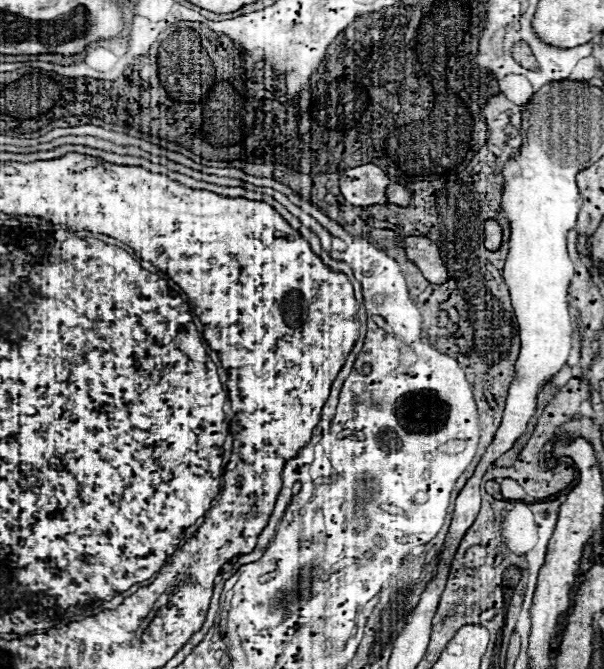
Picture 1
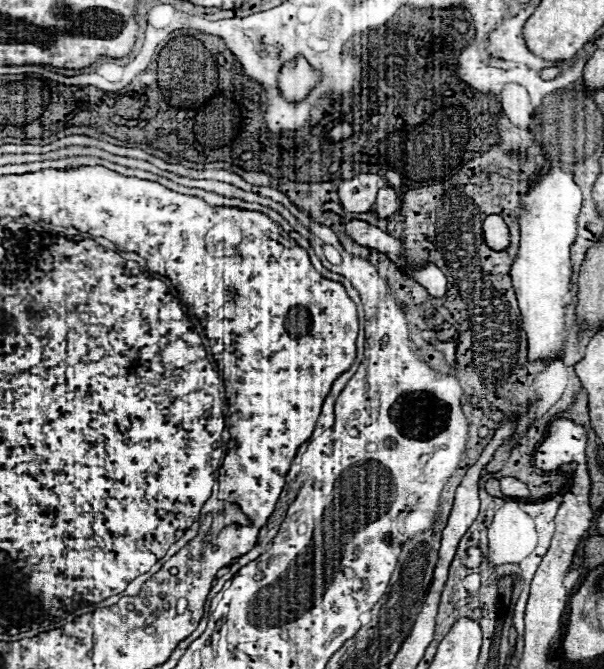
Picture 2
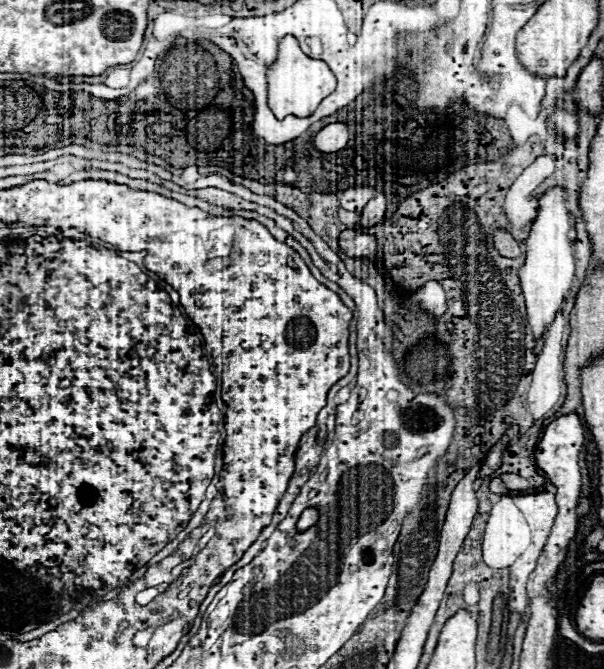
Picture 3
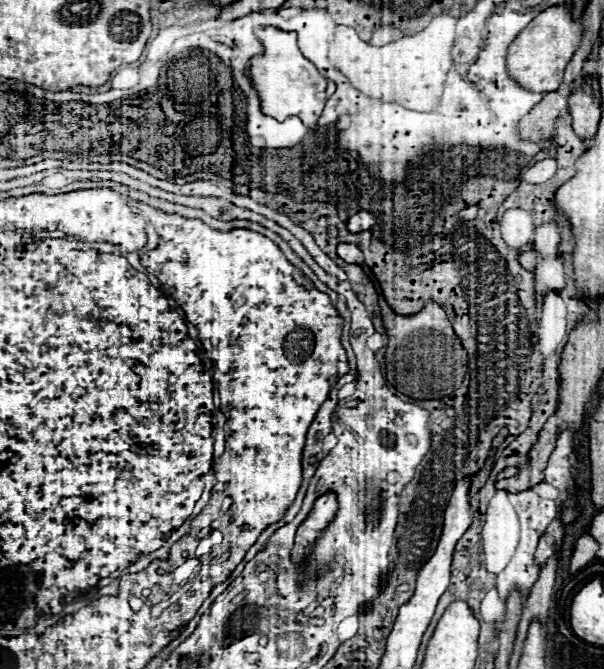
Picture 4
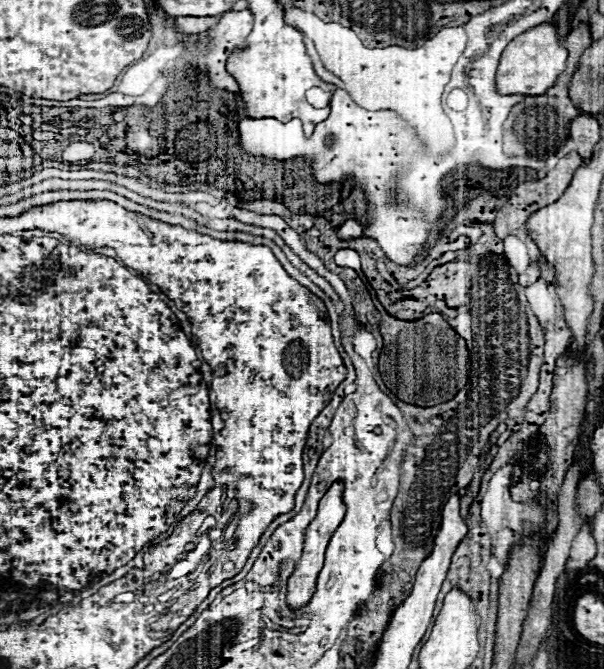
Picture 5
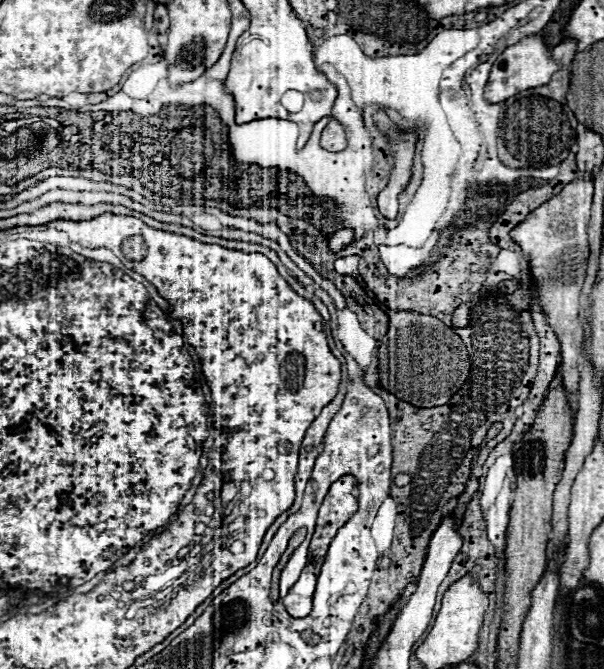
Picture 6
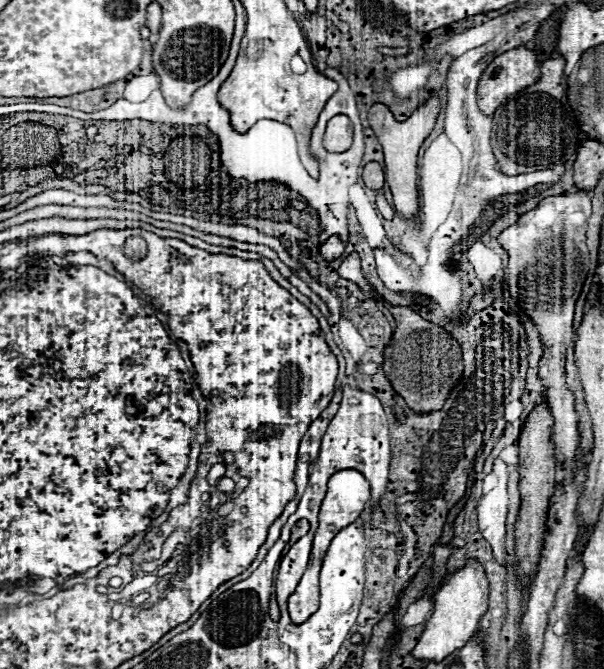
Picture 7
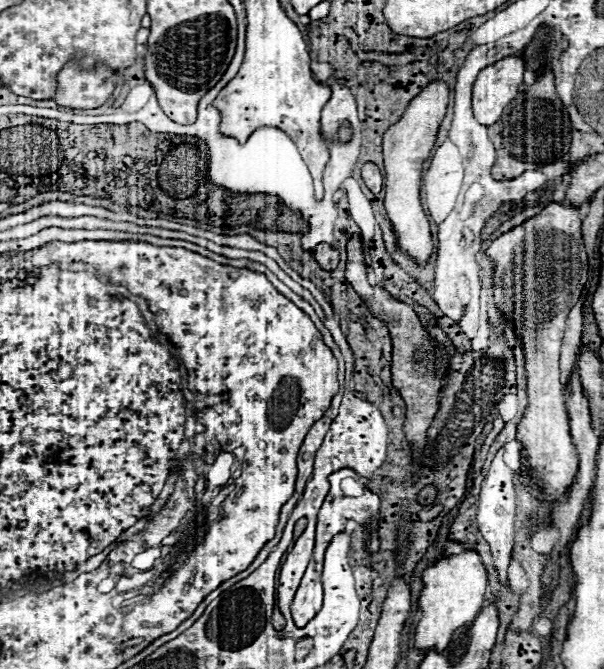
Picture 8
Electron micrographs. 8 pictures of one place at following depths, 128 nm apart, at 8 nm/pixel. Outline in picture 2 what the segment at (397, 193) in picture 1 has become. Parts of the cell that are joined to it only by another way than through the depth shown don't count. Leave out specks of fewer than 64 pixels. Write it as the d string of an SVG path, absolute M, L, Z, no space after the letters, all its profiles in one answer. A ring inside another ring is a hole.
M388 186L388 188L378 190L378 198L376 198L376 204L374 204L372 212L376 212L382 218L382 216L392 216L398 210L400 210L400 198L394 192L394 188Z

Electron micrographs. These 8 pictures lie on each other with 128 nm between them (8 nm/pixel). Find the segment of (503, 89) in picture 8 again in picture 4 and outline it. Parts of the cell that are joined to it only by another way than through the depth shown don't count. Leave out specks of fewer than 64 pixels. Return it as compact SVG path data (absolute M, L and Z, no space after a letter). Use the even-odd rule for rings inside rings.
M570 4L550 6L540 12L510 44L508 72L524 88L534 92L552 92L562 84L562 74L582 40L582 22L572 20Z

